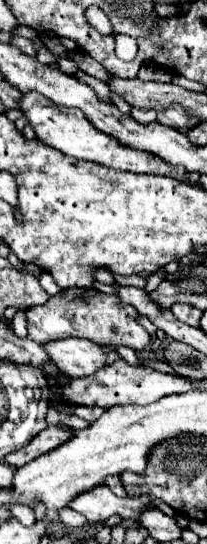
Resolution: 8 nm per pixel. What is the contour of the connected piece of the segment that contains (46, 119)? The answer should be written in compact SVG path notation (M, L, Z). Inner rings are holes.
M35 91L23 95L19 105L21 105L21 111L23 111L25 119L33 125L33 129L37 133L37 139L41 139L45 145L49 145L53 149L59 149L65 155L73 155L73 157L85 159L85 161L95 161L95 163L111 167L111 169L133 171L133 173L149 173L149 175L165 175L165 177L173 177L173 179L191 183L187 179L185 167L173 167L173 165L165 163L161 157L157 157L153 153L137 151L137 149L131 149L127 145L117 143L117 139L113 139L111 135L105 135L103 131L97 131L77 109L57 107L55 103L49 103L49 99L45 99L43 95L37 95Z

